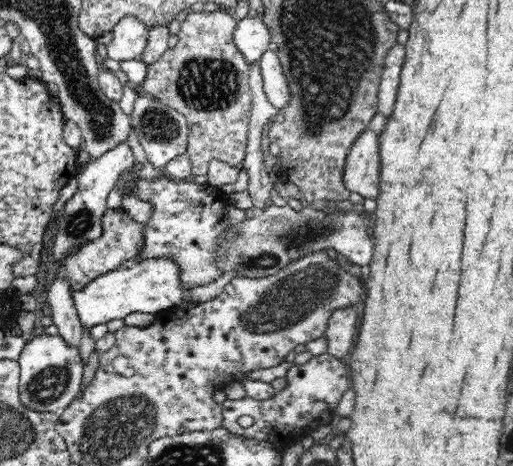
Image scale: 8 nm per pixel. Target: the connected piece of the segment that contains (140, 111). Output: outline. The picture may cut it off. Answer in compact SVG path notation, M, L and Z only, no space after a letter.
M147 93L137 94L130 123L148 157L148 161L154 167L163 169L177 155L186 153L189 137L189 125L186 118L180 115L176 109L165 105L161 100L153 98Z

